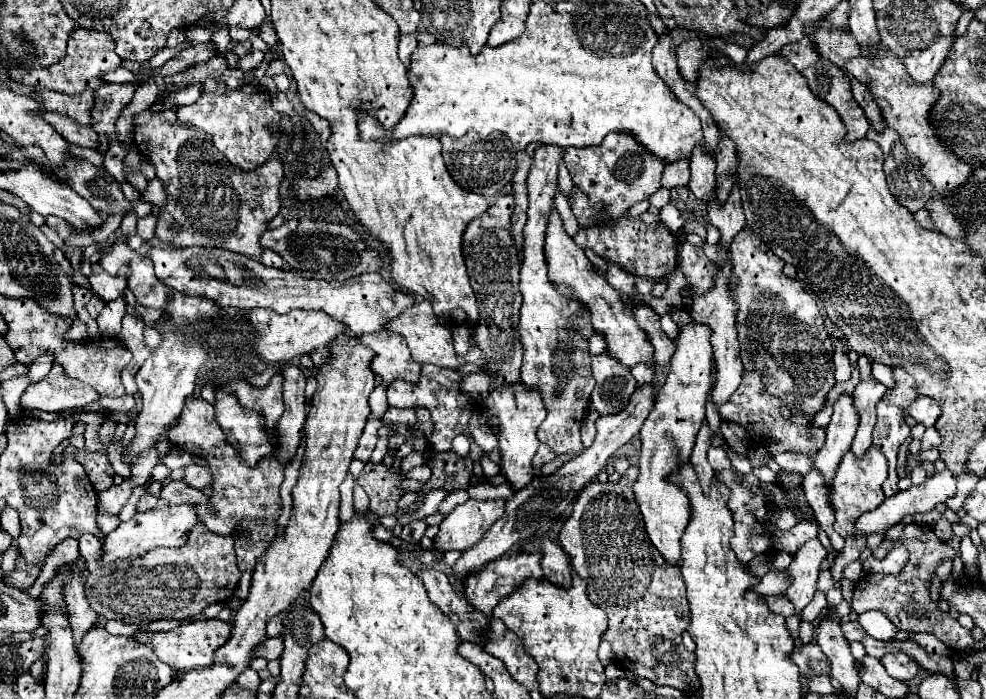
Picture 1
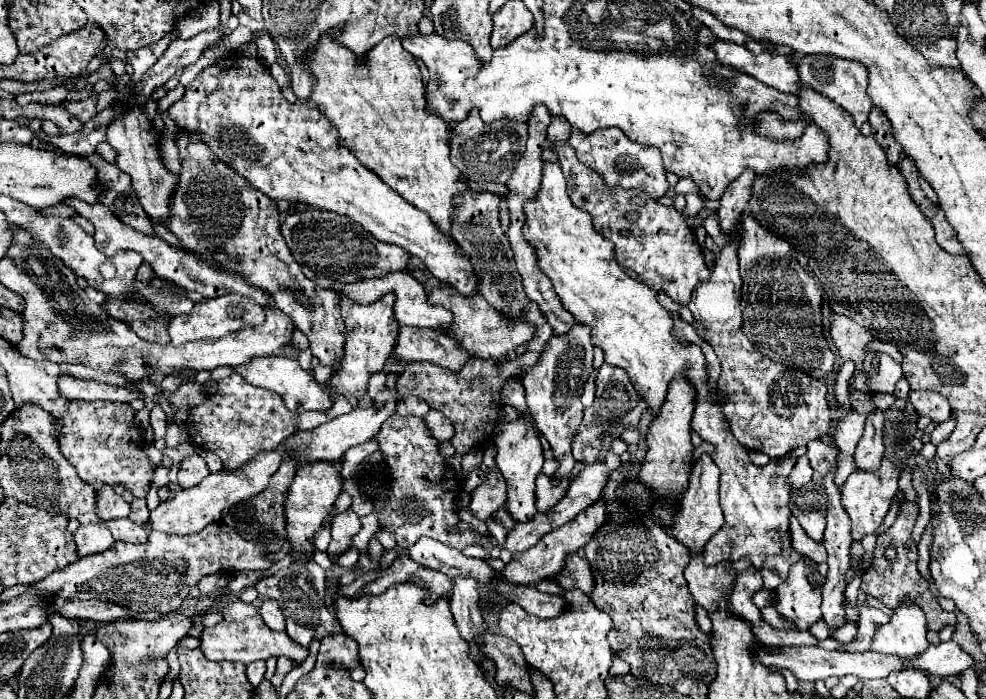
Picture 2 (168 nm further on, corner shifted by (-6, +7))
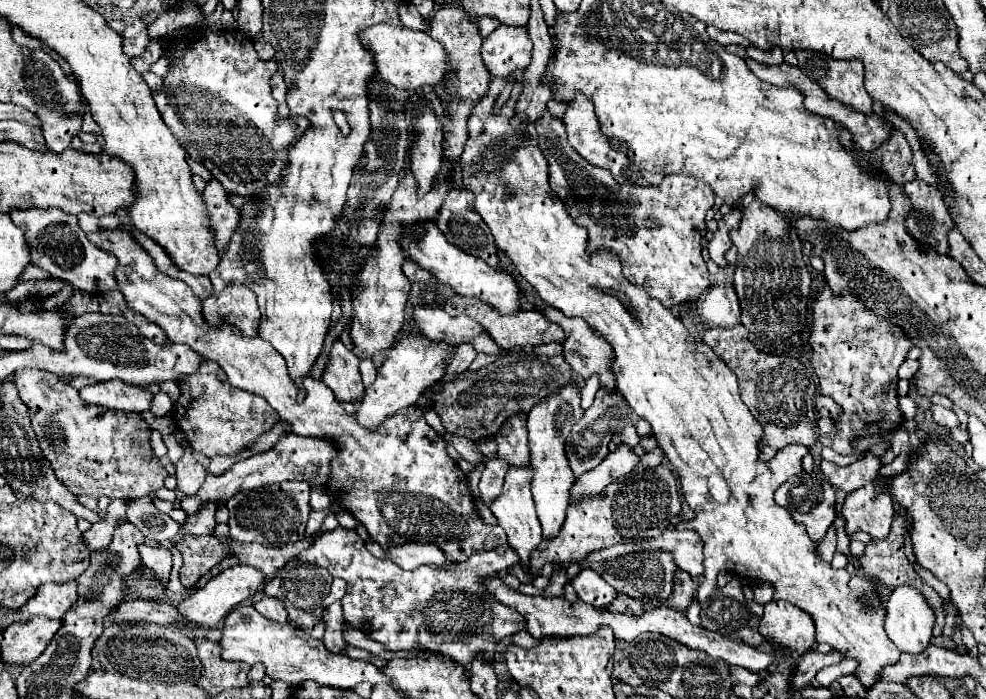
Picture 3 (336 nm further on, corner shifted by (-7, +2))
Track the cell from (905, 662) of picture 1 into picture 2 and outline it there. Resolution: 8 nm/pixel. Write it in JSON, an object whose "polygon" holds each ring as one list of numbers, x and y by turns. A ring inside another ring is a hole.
{"polygon":[[905,604,895,610,891,616,891,622,881,626,875,632,871,650,881,654,893,654,901,660,915,660,929,648,929,642,925,638,927,626,925,626,925,614,921,608]]}

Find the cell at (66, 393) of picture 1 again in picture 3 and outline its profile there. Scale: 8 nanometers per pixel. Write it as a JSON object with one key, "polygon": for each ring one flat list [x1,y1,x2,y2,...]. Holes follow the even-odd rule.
{"polygon":[[104,381,80,389,80,397,86,403,106,405,108,409,142,413,150,409,152,393,146,387,126,385,124,381]]}

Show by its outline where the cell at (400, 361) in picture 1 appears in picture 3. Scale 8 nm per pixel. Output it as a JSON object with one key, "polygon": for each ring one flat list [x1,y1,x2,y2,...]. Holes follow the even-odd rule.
{"polygon":[[470,343,456,345,454,353,446,363,446,373,464,373,474,359,476,359,476,349]]}

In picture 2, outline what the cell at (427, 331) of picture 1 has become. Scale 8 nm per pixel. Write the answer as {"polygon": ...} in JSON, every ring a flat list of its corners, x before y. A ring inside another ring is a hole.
{"polygon":[[449,286,433,288,429,292,429,304,443,306,453,314,453,322,443,330,443,334,457,340,457,344,475,358,485,358,485,360,503,358,507,356,509,350,515,350,517,346,527,344,535,332,535,328,529,326,525,320,521,320,519,324,509,324,505,318,497,316,497,312,479,294,463,296,455,288,449,288]]}

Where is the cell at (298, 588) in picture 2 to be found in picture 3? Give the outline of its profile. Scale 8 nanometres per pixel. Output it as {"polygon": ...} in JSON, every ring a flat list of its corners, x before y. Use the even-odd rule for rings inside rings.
{"polygon":[[290,561,280,571,284,571,284,577,280,577,280,573,276,573,276,577,272,577,272,581,268,581,264,585,264,593,268,597,282,599,282,603,288,611,288,617,292,621,302,623,306,627,312,627,314,623,320,623,322,615,324,615,322,599,330,593,332,575,326,569,318,567,318,565,310,565,310,563,302,563,302,561]]}

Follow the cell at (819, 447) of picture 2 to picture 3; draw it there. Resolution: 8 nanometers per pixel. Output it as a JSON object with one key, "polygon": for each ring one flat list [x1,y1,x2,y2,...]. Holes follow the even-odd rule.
{"polygon":[[868,455,866,459,845,467,822,461,824,475,830,479,830,483,834,483,844,493,852,493,862,485,874,481,878,477,878,469,880,469,880,459,874,455]]}

